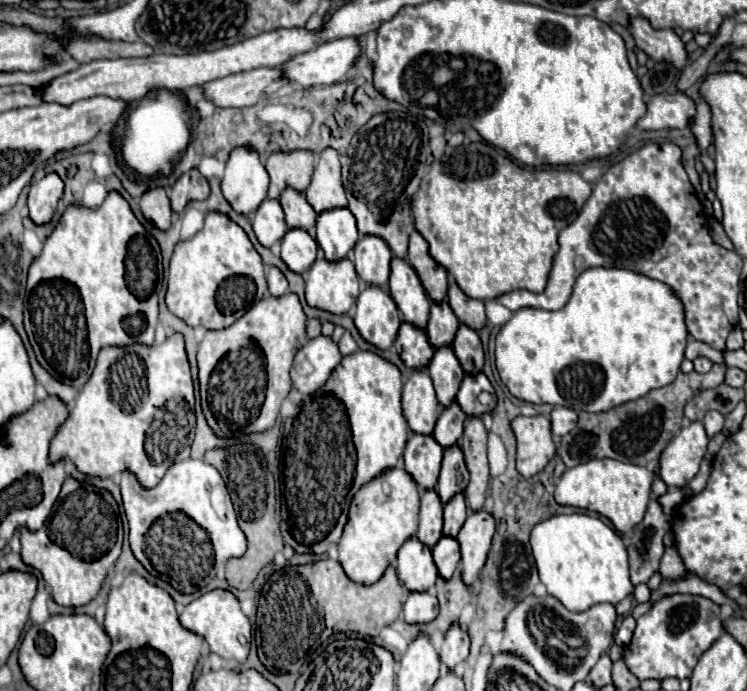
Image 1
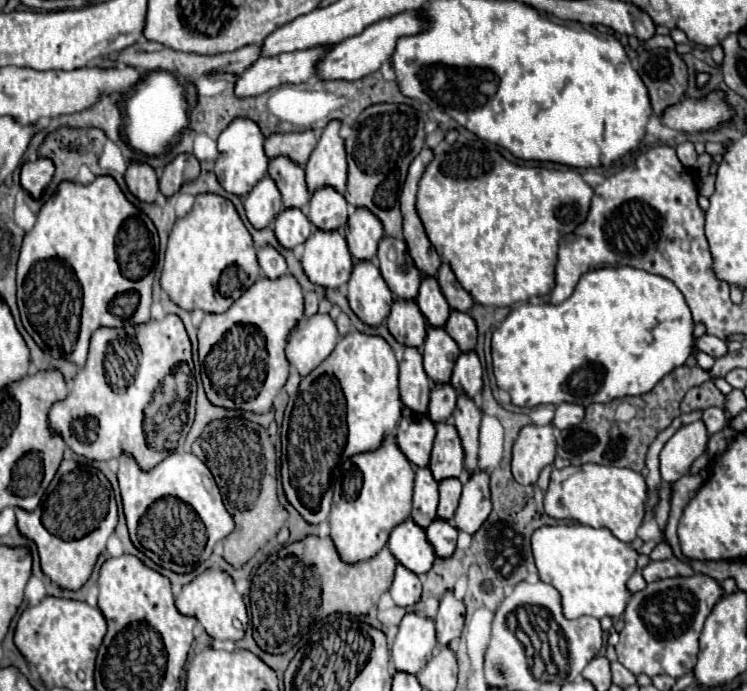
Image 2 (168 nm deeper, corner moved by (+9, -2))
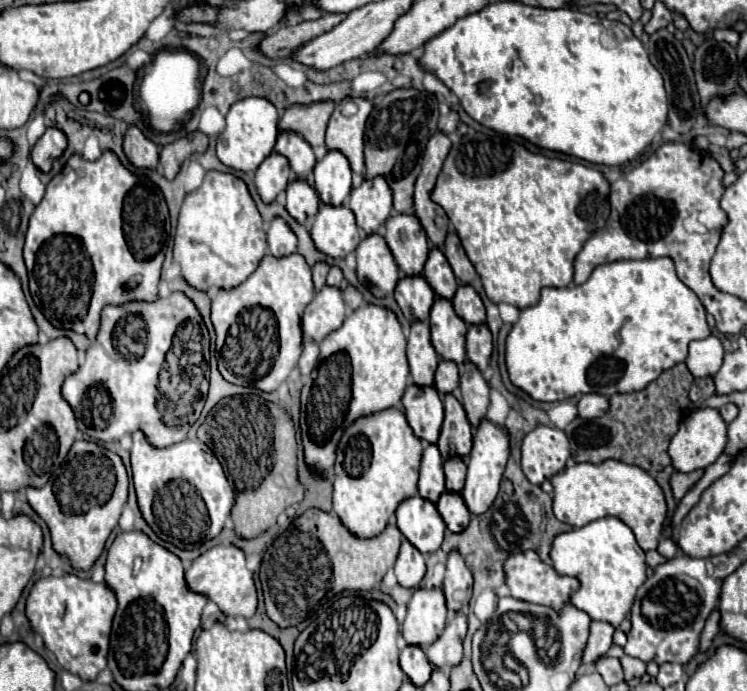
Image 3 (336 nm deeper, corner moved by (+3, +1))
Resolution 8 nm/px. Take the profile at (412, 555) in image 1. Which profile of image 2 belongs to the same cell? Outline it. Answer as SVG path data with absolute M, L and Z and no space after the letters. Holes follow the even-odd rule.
M411 517L391 531L389 549L397 561L417 575L425 575L435 561L435 551L431 543L427 543L425 529L419 527Z

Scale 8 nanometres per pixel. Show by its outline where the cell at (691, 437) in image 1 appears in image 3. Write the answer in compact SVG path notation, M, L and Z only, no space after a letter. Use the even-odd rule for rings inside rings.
M703 408L703 410L693 410L685 420L679 424L679 432L671 438L669 444L669 456L671 464L679 472L693 472L699 468L705 468L717 460L717 456L723 452L727 444L727 424L721 420L719 412L713 408Z

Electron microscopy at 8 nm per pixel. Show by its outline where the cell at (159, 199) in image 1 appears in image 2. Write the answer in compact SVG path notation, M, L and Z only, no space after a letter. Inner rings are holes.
M129 161L127 171L125 171L125 181L129 191L139 197L141 201L153 203L157 199L157 175L155 169L147 163L141 161Z

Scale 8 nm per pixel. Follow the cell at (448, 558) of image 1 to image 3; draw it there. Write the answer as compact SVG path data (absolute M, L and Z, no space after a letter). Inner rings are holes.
M443 492L441 500L437 502L437 510L443 518L443 522L447 524L449 532L463 532L471 520L469 510L465 508L465 502L461 500L461 494L453 494L453 492Z

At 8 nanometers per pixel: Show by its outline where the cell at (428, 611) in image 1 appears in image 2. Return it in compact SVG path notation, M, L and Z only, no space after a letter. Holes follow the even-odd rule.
M397 563L395 579L393 579L393 585L391 585L389 593L391 593L393 601L399 607L409 607L409 605L417 603L419 597L421 597L421 579L419 579L419 575L415 575L413 571L407 571L407 567Z

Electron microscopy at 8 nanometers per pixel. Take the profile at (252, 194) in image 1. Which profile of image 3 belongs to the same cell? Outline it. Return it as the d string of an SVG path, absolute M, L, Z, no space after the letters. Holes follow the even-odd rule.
M245 98L245 100L235 102L231 106L231 110L227 112L227 128L217 140L217 156L219 156L219 160L225 166L233 168L233 170L255 172L263 164L263 160L269 154L273 154L277 134L279 134L277 118L279 118L277 110L265 98Z

